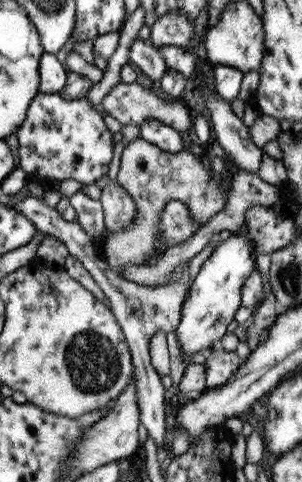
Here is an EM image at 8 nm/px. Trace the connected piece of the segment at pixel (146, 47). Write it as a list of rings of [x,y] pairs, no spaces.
[[[139,38],[134,40],[134,43],[129,47],[128,62],[137,66],[146,77],[157,82],[161,80],[161,76],[165,74],[165,69],[167,69],[155,47]]]

